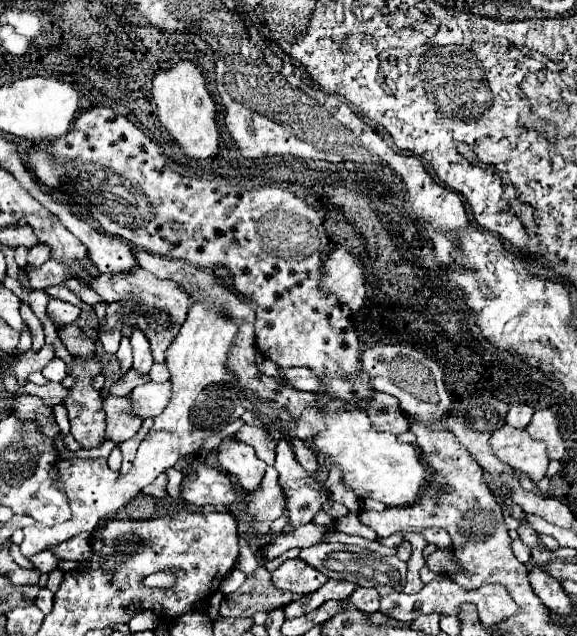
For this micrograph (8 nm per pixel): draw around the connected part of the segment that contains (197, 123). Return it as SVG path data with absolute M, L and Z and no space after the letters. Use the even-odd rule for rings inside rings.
M181 61L173 69L155 75L153 79L153 101L157 105L157 117L161 125L169 131L173 141L183 149L187 159L207 159L219 151L217 133L217 107L207 93L207 81L195 63Z

